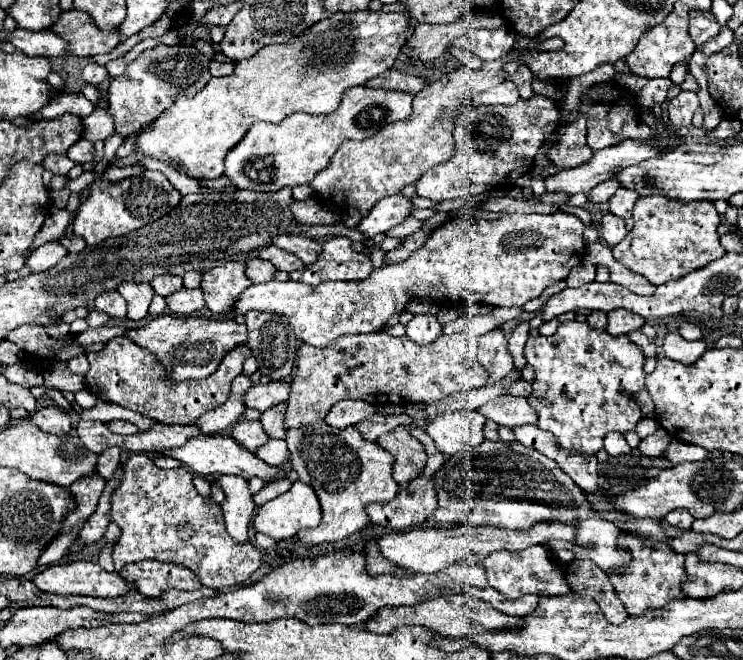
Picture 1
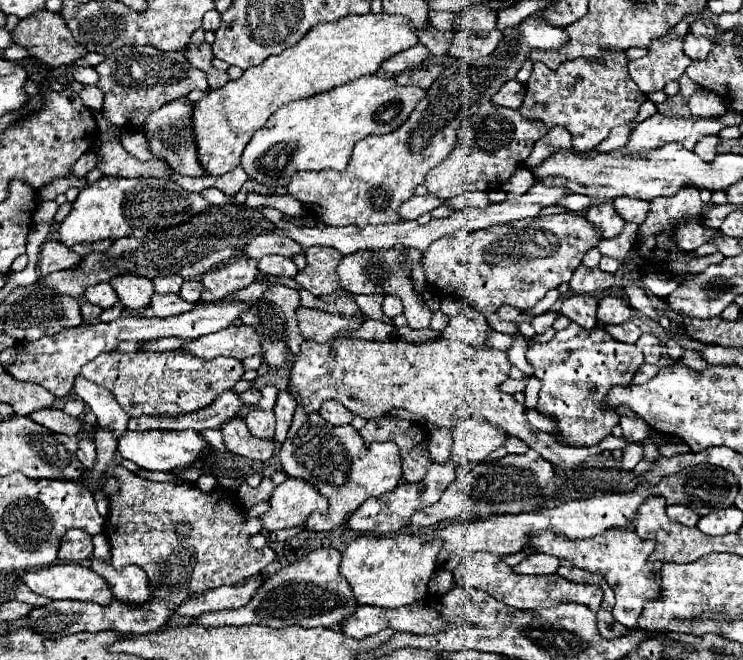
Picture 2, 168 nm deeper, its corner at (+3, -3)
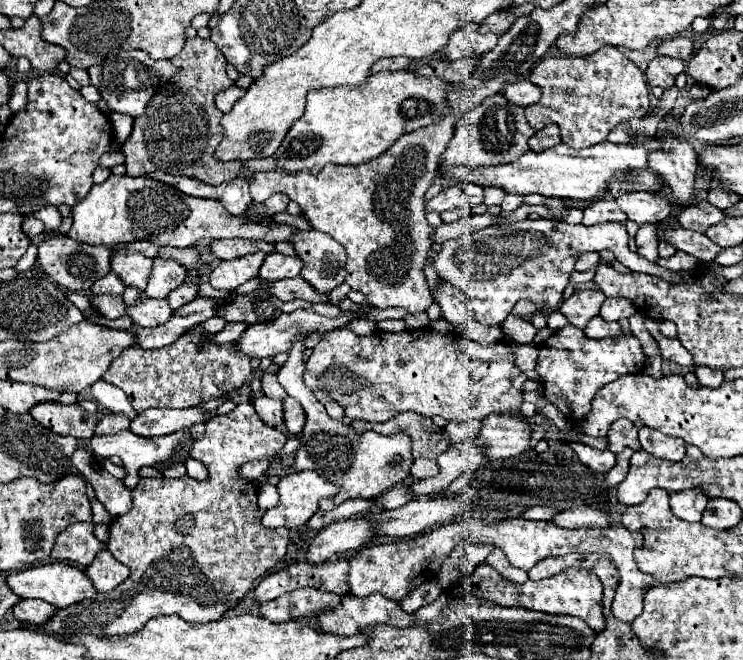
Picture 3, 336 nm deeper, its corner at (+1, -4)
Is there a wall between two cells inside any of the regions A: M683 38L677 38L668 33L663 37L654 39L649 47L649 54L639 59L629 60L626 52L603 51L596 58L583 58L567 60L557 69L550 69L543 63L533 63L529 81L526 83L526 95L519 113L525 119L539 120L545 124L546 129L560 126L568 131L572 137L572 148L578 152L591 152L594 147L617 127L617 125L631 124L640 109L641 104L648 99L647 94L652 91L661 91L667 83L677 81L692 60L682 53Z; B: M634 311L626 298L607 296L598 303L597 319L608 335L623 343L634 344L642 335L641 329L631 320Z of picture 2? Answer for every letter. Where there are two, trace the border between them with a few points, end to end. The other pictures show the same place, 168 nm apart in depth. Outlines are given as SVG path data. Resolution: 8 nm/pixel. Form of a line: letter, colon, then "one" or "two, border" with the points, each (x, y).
A: two, border (630, 60), (627, 66), (628, 74), (636, 86), (646, 94)
B: two, border (630, 319), (623, 322), (601, 325)

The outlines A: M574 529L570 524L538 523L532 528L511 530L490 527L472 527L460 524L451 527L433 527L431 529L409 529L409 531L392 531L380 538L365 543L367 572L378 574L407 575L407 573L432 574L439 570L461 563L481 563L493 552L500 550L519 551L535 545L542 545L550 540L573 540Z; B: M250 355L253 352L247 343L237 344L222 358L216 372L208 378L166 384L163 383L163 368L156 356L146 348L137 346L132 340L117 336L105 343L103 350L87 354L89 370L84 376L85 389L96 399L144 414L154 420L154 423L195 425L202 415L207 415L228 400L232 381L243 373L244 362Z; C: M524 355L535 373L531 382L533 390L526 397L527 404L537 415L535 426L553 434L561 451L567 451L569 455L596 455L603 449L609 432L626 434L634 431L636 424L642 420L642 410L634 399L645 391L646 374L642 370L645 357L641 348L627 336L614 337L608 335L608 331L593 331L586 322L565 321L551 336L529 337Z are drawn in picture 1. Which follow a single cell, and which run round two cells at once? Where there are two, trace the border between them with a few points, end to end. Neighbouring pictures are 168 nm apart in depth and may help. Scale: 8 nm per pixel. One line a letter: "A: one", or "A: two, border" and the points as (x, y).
A: two, border (375, 539), (375, 546), (384, 557), (393, 565), (409, 571)
B: one
C: one

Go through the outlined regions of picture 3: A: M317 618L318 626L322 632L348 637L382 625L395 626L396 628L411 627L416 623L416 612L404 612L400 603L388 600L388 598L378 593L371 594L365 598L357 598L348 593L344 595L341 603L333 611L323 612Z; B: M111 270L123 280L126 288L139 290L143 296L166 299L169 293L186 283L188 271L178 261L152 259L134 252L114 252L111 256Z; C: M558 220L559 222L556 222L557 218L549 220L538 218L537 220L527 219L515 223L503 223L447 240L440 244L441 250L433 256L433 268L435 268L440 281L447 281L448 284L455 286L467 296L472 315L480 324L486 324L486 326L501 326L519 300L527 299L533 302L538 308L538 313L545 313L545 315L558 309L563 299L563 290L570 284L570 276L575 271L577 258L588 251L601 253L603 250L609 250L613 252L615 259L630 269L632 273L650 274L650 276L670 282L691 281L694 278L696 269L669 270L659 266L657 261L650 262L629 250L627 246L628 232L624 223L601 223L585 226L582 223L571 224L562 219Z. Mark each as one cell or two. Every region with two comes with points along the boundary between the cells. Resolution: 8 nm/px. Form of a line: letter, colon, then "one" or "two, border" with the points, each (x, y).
A: one
B: two, border (153, 259), (148, 276), (144, 293)
C: one

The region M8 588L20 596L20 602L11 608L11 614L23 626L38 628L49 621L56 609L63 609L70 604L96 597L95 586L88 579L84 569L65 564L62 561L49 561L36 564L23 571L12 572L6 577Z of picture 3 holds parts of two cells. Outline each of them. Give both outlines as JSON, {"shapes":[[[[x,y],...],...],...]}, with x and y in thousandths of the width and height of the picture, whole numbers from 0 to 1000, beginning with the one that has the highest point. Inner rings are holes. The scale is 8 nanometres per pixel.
{"shapes":[[[[66,850],[48,855],[31,865],[16,867],[8,874],[11,891],[26,902],[27,908],[52,908],[71,917],[74,923],[85,923],[94,915],[110,912],[114,908],[129,905],[128,888],[118,877],[113,862],[87,855],[83,850]]],[[[27,908],[27,912],[20,915],[13,926],[31,948],[51,952],[59,942],[66,941],[69,932],[75,927],[75,923],[71,917],[58,909]]]]}

